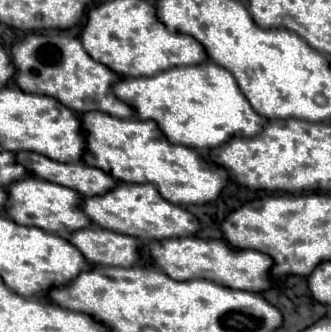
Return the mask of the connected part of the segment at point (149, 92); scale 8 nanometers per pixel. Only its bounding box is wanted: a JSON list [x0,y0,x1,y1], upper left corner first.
[111,59,265,149]

